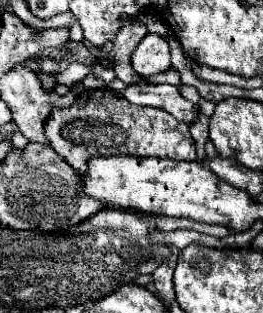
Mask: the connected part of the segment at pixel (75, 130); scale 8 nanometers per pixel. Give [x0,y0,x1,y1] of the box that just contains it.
[45,91,195,173]

